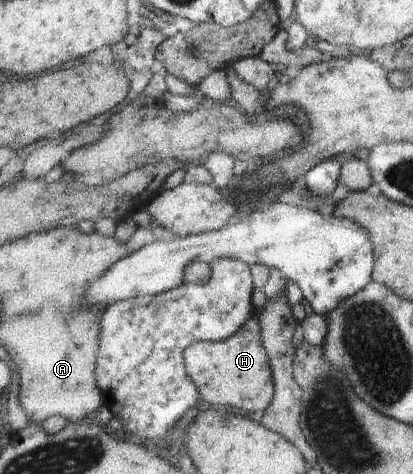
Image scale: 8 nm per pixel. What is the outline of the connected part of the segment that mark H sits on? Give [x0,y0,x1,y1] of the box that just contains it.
[186,317,275,413]

